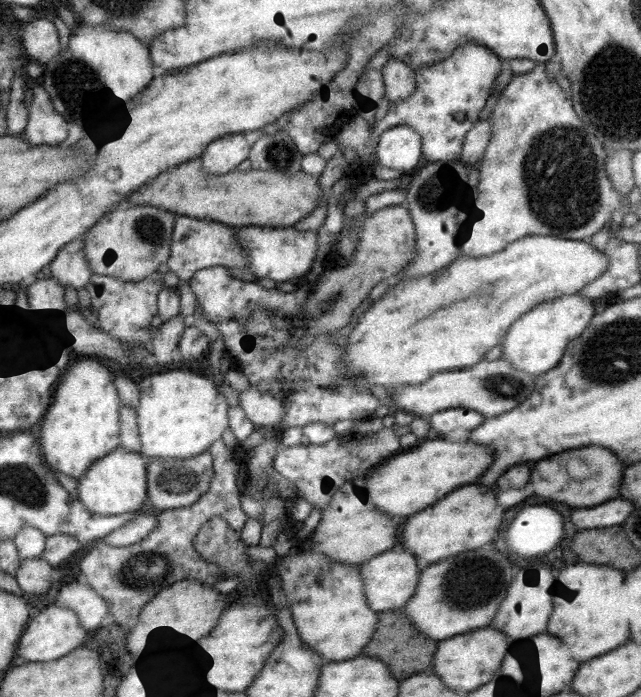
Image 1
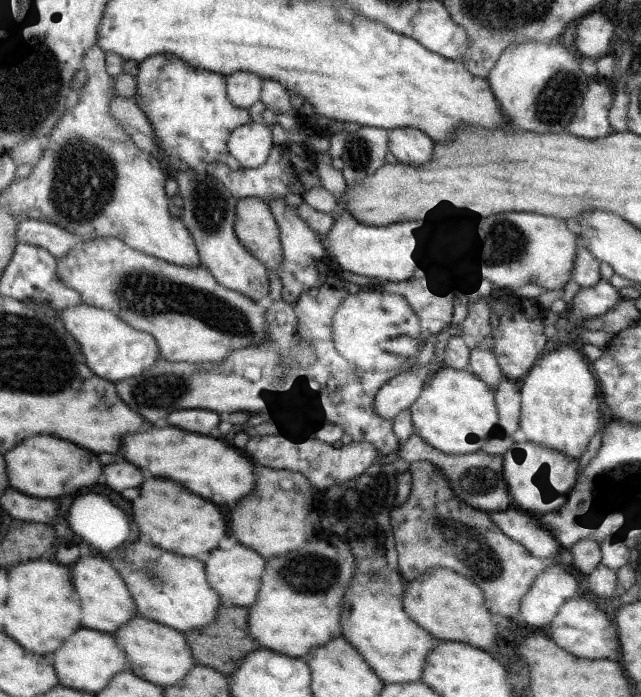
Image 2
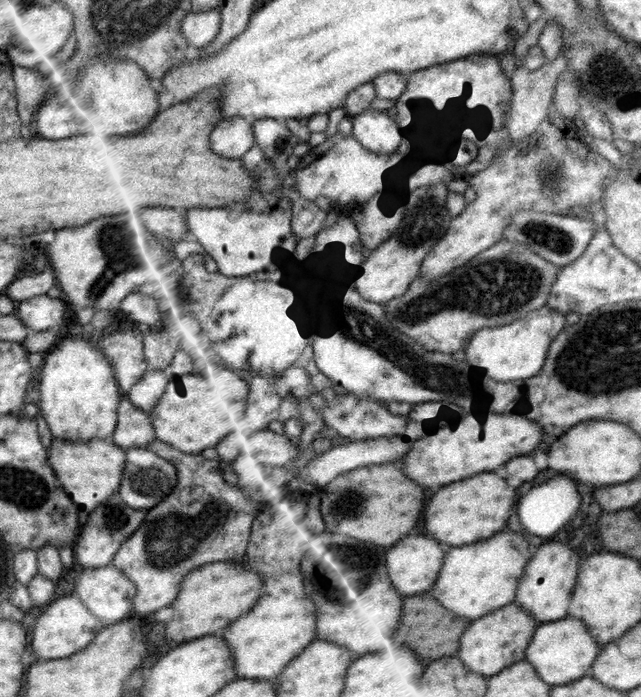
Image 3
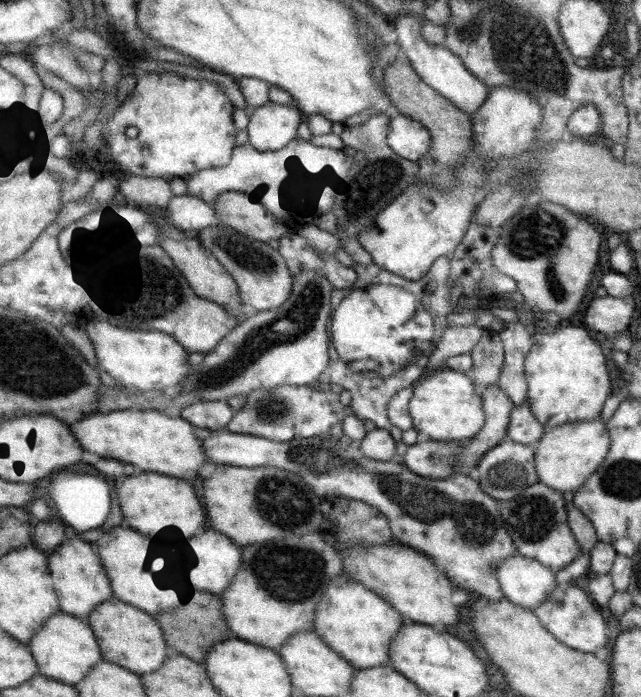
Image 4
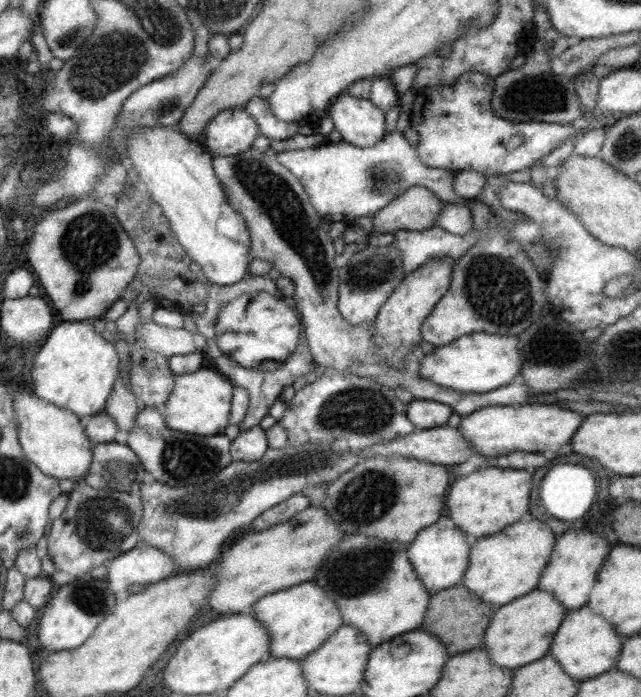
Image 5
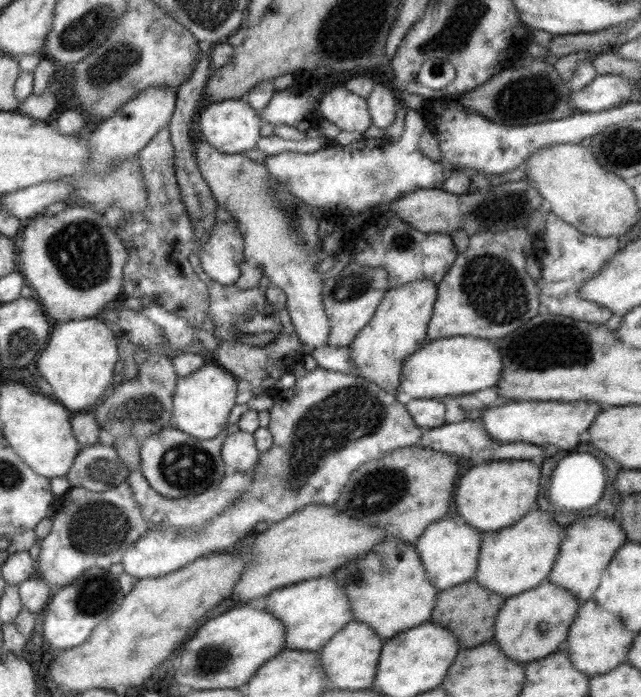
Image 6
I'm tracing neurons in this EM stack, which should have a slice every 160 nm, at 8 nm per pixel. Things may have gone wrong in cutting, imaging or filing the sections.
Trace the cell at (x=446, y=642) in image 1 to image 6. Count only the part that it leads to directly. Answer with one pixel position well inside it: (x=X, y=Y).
(x=529, y=627)

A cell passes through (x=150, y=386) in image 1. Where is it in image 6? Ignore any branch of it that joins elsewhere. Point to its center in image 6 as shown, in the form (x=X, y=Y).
(x=201, y=403)

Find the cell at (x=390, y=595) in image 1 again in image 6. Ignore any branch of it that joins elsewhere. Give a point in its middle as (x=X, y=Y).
(x=449, y=549)

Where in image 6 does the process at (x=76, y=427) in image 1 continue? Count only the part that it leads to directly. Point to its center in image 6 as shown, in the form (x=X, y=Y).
(x=79, y=363)

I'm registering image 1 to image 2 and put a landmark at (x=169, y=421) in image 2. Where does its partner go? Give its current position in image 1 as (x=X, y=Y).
(x=471, y=421)

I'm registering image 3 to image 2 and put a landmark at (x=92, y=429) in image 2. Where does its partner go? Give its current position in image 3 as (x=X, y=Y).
(x=546, y=425)

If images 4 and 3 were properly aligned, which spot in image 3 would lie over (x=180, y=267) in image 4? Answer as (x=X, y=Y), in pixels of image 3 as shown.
(x=458, y=263)

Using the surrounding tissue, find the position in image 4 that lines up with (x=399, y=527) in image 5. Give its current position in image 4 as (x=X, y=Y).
(x=241, y=527)

